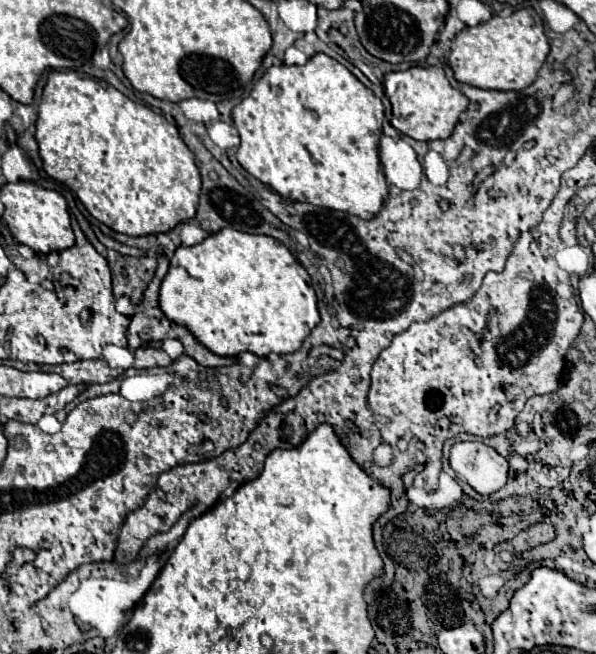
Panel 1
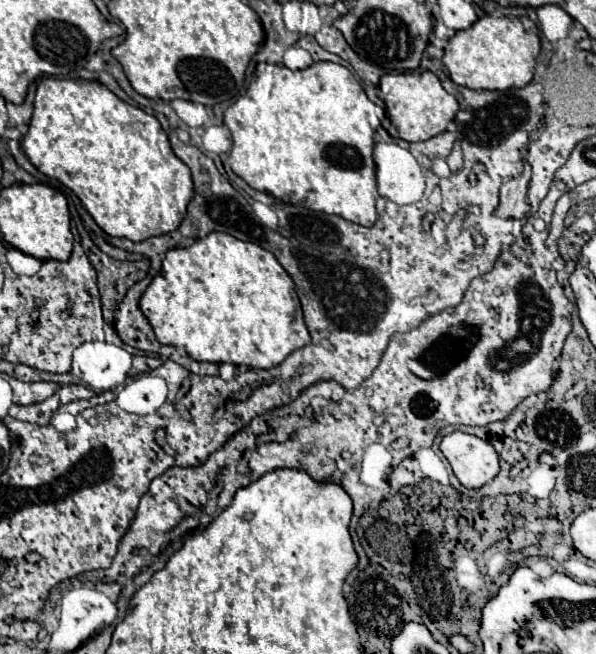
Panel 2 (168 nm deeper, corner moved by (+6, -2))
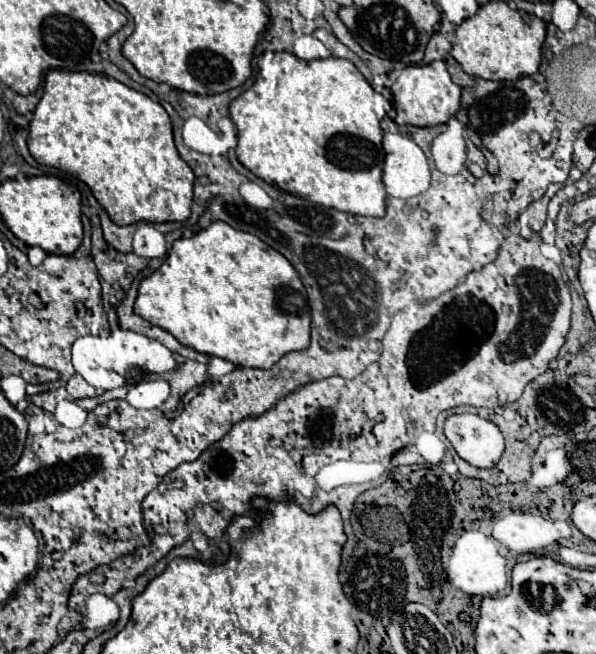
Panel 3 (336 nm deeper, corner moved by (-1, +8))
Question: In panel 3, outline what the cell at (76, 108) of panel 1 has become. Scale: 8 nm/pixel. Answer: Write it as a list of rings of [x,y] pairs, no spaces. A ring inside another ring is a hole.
[[[51,70],[45,76],[43,98],[29,124],[29,152],[39,164],[59,168],[85,182],[115,224],[185,222],[191,216],[195,174],[181,160],[171,132],[171,120],[159,102],[131,90],[105,74]]]

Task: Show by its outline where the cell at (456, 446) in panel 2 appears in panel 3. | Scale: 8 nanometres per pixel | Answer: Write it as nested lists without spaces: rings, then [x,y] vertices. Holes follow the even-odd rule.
[[[471,412],[451,414],[443,430],[455,452],[477,468],[493,468],[503,454],[501,430],[493,422]]]

